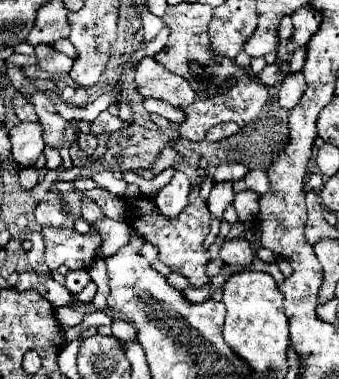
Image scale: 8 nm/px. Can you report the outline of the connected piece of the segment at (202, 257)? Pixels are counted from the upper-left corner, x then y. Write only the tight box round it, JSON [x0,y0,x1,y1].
[126,185,210,287]

